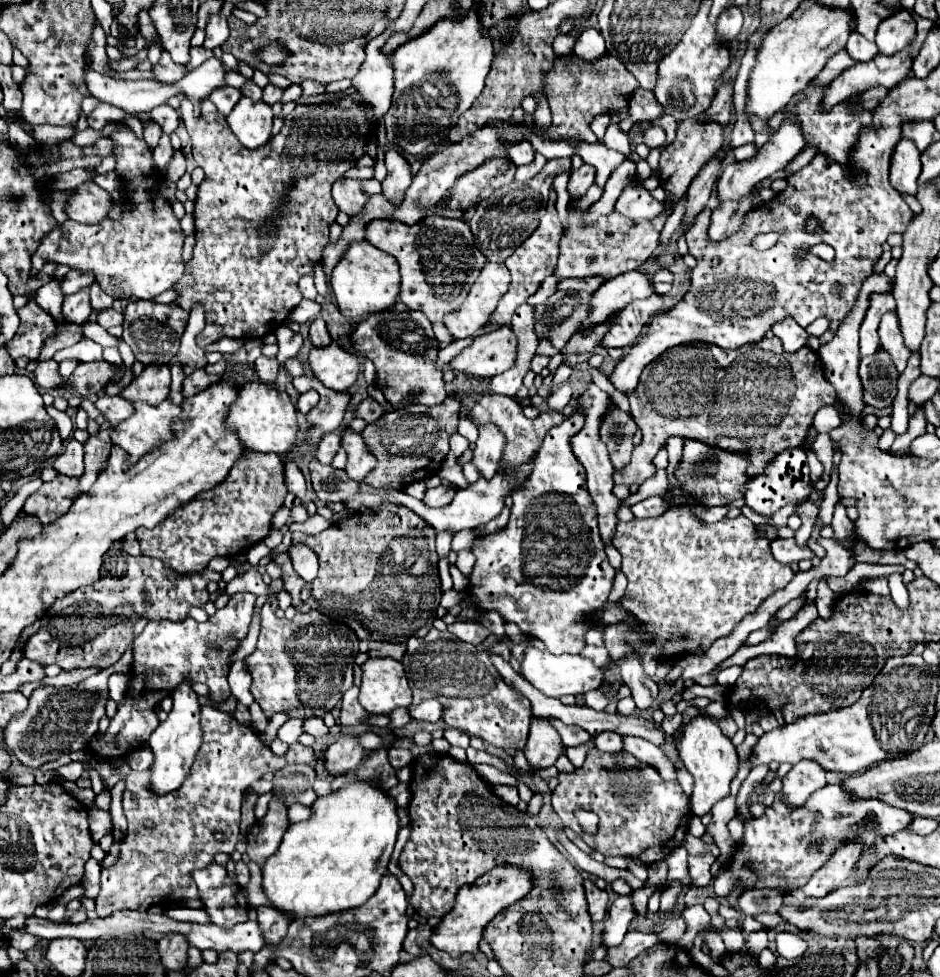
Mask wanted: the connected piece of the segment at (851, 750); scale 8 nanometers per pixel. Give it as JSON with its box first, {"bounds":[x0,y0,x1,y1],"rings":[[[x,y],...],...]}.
{"bounds":[748,694,890,776],"rings":[[[862,694],[862,698],[848,708],[824,714],[808,714],[796,720],[794,724],[784,724],[768,734],[762,734],[748,756],[748,764],[750,766],[770,764],[770,762],[798,764],[800,760],[812,760],[818,762],[826,772],[840,772],[844,776],[862,774],[870,766],[883,762],[889,757],[890,750],[883,750],[882,740],[878,742],[878,738],[882,738],[878,736],[882,732],[880,730],[882,712],[880,714],[876,712],[876,718],[878,718],[878,732],[870,718],[870,700],[864,700]]]}

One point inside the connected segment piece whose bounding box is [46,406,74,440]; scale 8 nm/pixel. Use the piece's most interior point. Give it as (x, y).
(65, 426)

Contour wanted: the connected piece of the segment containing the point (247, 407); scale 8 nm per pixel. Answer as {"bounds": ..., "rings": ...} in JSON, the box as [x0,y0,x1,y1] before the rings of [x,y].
{"bounds":[226,380,298,456],"rings":[[[252,380],[240,388],[238,400],[232,404],[226,424],[236,428],[238,438],[244,448],[250,448],[254,452],[264,452],[264,454],[274,452],[282,456],[296,442],[296,434],[298,434],[296,414],[298,410],[286,392],[278,392],[276,388],[266,386],[260,380]]]}

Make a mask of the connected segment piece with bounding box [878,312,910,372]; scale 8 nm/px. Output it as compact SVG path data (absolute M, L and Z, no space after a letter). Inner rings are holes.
M894 312L882 316L878 336L880 336L880 348L890 354L896 370L904 372L906 362L910 358L910 350L902 342L902 334L900 334L900 328L898 328L898 318L896 318Z

